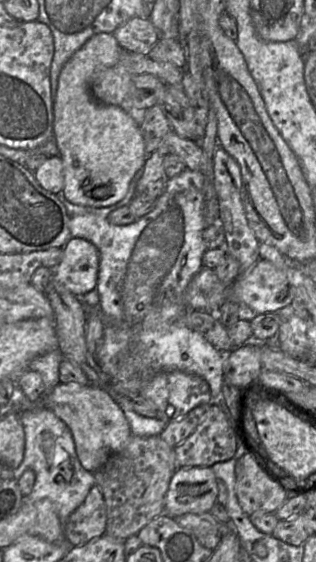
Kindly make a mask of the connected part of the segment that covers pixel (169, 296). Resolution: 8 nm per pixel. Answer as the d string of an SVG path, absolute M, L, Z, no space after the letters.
M144 166L140 168L136 174L134 175L131 183L129 185L128 191L125 197L117 202L114 205L105 208L97 208L97 207L87 207L82 205L77 205L69 202L62 193L58 193L59 197L62 199L63 203L67 208L67 212L69 213L70 221L69 228L71 233L71 238L79 237L84 238L90 242L92 242L98 249L99 252L99 272L98 272L98 282L96 289L99 292L99 305L98 308L102 312L102 314L111 320L114 324L106 324L103 328L104 341L96 354L95 358L101 369L110 377L113 389L116 393L123 397L136 397L140 394L142 388L158 373L160 372L168 372L168 371L182 371L186 373L195 374L204 378L210 386L212 402L220 403L220 395L221 389L224 381L224 364L226 361L226 357L230 352L222 352L215 348L211 343L209 343L200 333L193 331L187 328L182 324L182 318L184 315L188 313L189 310L185 303L185 291L186 288L191 281L191 279L203 268L202 266L202 256L206 252L205 245L202 239L202 232L207 227L204 214L204 177L200 171L193 171L188 168L185 168L179 175L169 178L165 190L160 195L160 197L156 201L155 207L145 216L138 219L134 223L129 225L114 225L110 223L106 216L110 214L112 211L128 205L132 199L136 196L136 185L139 179L142 176L144 171Z

